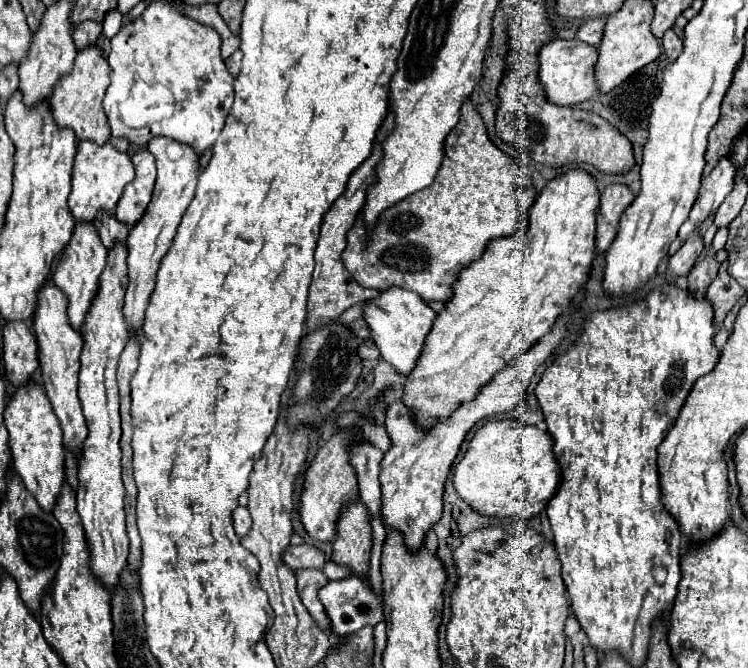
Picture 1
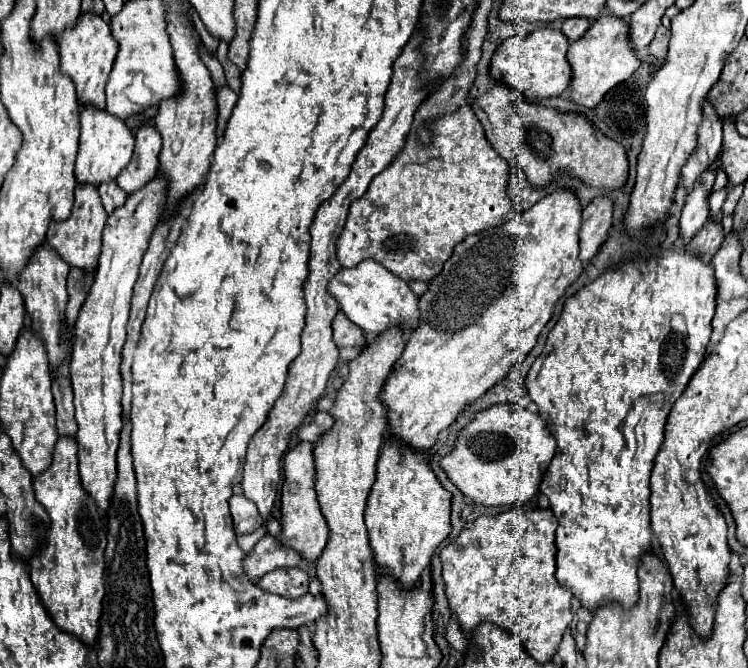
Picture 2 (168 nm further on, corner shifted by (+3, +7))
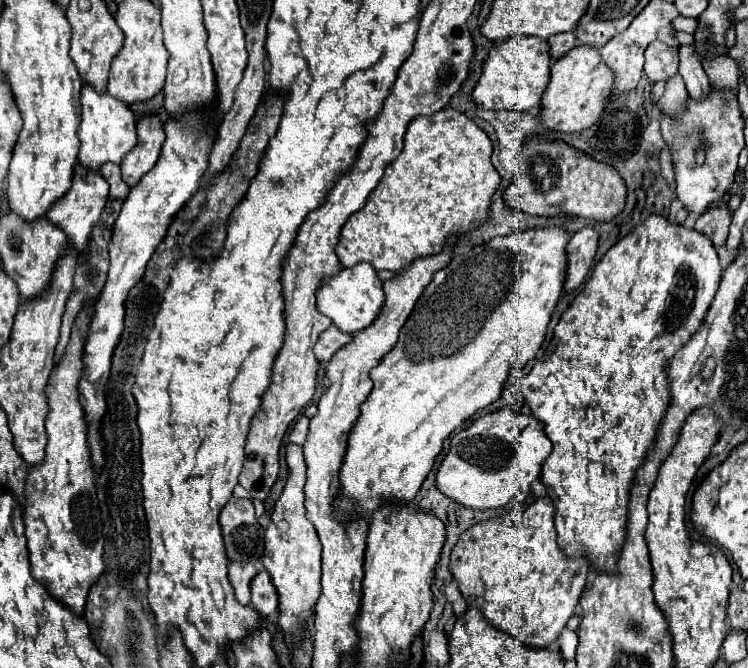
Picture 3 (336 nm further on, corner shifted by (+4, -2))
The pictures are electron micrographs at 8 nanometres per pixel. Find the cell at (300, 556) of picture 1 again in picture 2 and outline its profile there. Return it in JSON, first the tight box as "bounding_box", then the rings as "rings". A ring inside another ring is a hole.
{"bounding_box":[242,535,300,581],"rings":[[[272,535],[262,537],[262,541],[258,541],[258,545],[254,545],[254,549],[250,553],[246,553],[246,557],[242,561],[244,573],[252,581],[266,575],[270,569],[288,567],[288,565],[296,567],[298,563],[300,563],[300,555],[294,553],[292,549],[282,547],[278,541],[274,541]]]}

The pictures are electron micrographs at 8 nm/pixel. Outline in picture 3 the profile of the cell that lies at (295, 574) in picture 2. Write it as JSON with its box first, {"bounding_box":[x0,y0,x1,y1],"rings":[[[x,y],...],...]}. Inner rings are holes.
{"bounding_box":[251,570,279,618],"rings":[[[259,570],[251,582],[251,604],[271,618],[279,612],[279,596],[267,570]]]}

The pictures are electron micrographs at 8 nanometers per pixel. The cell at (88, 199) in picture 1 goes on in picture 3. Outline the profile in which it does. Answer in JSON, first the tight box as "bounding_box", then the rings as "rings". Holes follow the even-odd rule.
{"bounding_box":[79,86,137,172],"rings":[[[83,86],[81,90],[81,124],[79,124],[79,162],[87,170],[99,172],[105,162],[121,164],[125,154],[135,146],[137,134],[135,134],[135,116],[127,106],[121,106],[119,102],[113,102],[109,94],[97,94],[95,90],[89,90],[89,86]]]}

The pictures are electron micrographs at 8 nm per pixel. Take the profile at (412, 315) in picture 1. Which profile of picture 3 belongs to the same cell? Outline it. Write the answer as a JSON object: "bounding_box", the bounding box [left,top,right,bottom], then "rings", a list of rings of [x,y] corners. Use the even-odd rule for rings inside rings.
{"bounding_box":[317,262,385,334],"rings":[[[361,262],[353,268],[345,268],[333,278],[327,278],[321,284],[321,288],[317,290],[317,310],[321,314],[329,316],[333,320],[333,324],[347,334],[355,334],[355,332],[361,332],[367,326],[371,326],[377,320],[377,316],[381,314],[383,302],[385,302],[383,282],[379,280],[373,266],[369,266],[365,262]]]}

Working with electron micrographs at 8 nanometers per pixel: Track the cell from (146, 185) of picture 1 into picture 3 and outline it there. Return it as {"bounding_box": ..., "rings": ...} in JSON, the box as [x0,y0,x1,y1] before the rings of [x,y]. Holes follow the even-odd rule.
{"bounding_box":[121,116,165,188],"rings":[[[143,116],[137,124],[137,146],[121,162],[121,178],[133,188],[159,160],[165,132],[157,116]]]}

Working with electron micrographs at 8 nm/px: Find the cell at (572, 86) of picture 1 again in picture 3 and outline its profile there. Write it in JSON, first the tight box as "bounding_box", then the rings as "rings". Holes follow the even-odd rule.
{"bounding_box":[473,36,551,112],"rings":[[[535,36],[507,38],[497,42],[483,64],[483,74],[473,90],[473,100],[481,108],[491,110],[523,110],[533,112],[541,108],[541,96],[551,78],[551,52],[549,42]]]}

